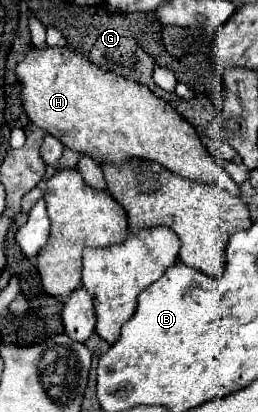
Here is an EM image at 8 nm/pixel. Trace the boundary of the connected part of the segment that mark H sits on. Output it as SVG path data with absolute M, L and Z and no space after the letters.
M68 46L30 48L16 64L16 78L22 86L20 100L28 120L70 150L88 154L96 162L108 160L112 164L122 164L128 158L154 160L182 178L216 184L240 196L238 184L208 156L192 124L144 84L108 72Z

